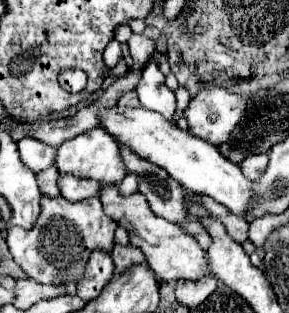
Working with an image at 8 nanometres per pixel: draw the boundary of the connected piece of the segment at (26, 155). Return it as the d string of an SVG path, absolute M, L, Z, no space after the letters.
M22 138L18 142L18 152L20 152L20 158L22 162L34 172L38 174L40 170L48 168L50 164L54 164L54 154L56 154L56 148L52 146L46 146L34 138Z

